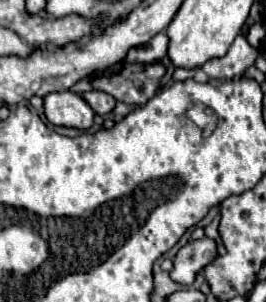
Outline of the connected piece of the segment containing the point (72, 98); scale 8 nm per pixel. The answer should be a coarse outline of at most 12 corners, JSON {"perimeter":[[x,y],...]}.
{"perimeter":[[49,93],[45,117],[53,125],[89,129],[93,109],[81,95]]}

